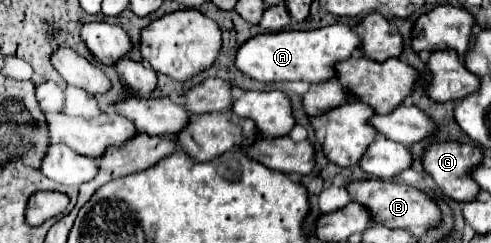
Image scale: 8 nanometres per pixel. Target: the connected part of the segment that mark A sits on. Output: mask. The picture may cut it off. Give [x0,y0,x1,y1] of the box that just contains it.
[235,24,359,82]

